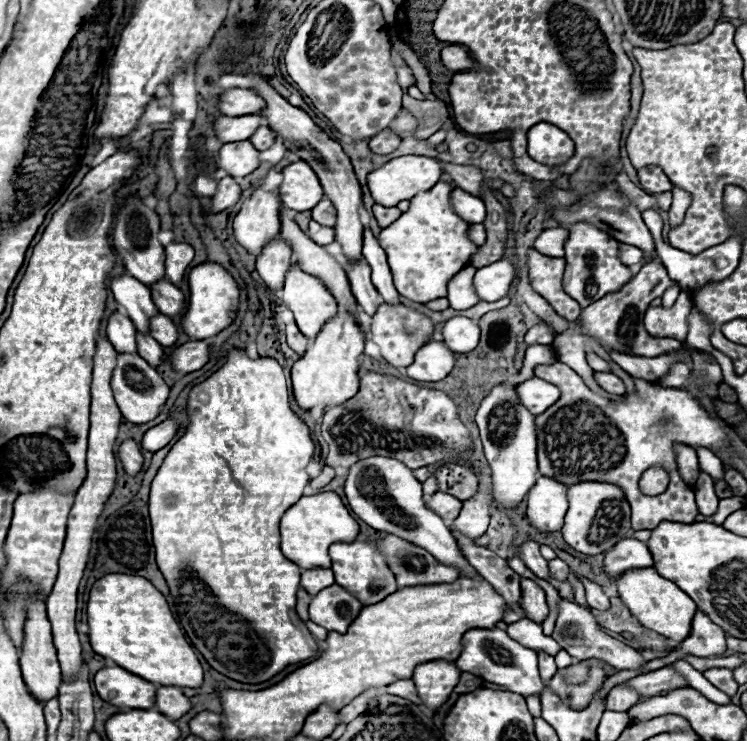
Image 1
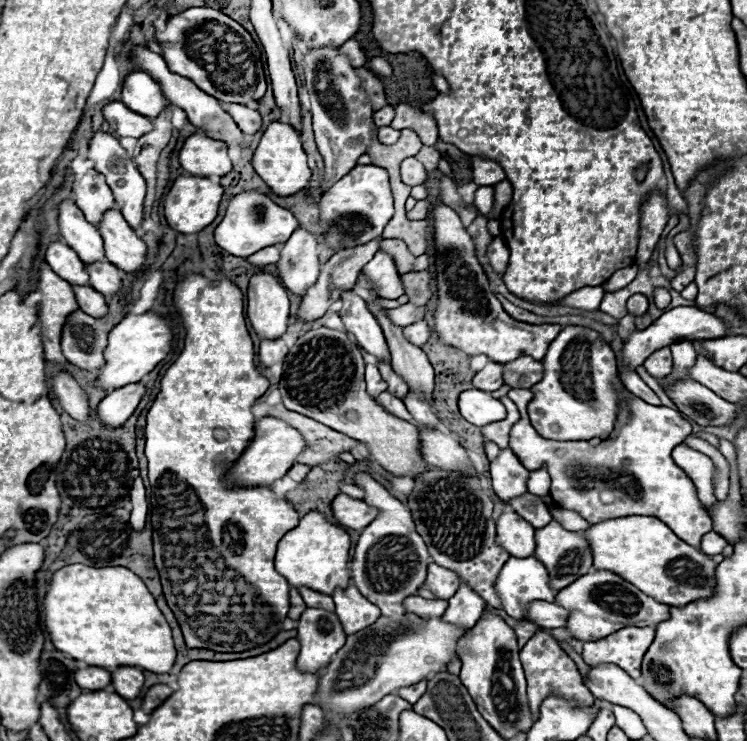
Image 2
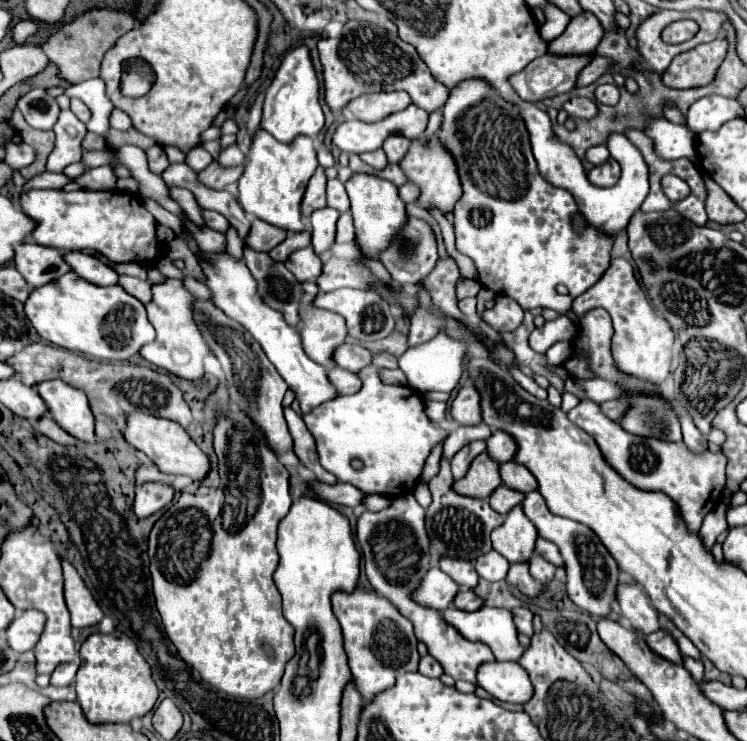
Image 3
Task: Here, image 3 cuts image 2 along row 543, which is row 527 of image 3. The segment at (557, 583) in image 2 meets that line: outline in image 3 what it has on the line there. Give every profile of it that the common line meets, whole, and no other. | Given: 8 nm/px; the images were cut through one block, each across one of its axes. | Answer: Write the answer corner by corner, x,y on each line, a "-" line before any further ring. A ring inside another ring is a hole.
528,492
522,502
524,514
532,520
538,534
550,542
554,542
564,558
564,566
568,572
566,582
566,594
568,598
584,612
588,612
596,620
604,620
612,614
612,604
616,604
616,590
618,590
618,564
610,556
610,552
604,548
604,544
598,540
598,536
580,522
572,522
568,518
560,518
552,514
540,498
540,494

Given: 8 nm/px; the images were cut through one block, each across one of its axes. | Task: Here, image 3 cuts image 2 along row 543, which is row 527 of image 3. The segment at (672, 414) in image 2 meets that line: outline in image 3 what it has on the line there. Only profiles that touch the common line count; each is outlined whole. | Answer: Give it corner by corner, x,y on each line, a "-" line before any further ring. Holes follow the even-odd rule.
582,400
576,408
568,412
568,420
580,426
584,432
588,432
596,444
600,446
600,452
604,454
604,460
632,486
640,490
658,490
668,494
678,510
682,520
688,526
688,532
698,534
704,516
714,508
716,502
722,500
722,490
726,484
724,478
724,466
726,458
724,454
712,454
710,450
704,454
692,454
684,442
658,442
656,438
640,438
624,432
616,422
608,420
598,404
590,400

